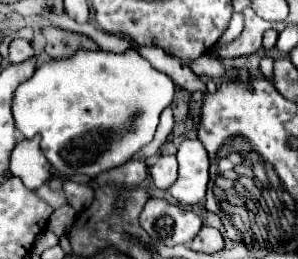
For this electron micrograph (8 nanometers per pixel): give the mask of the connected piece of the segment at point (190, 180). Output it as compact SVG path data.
M185 139L179 145L179 177L169 187L173 199L181 205L205 201L209 181L209 157L199 139Z

